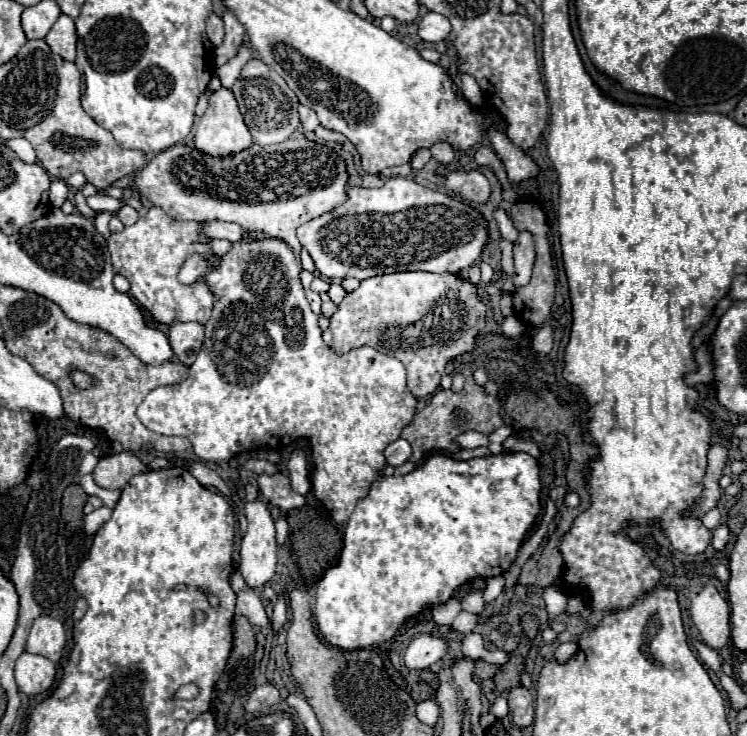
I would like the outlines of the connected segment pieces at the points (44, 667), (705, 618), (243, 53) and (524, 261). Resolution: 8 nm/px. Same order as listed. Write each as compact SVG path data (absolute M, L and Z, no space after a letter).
M23 652L15 662L15 680L19 692L29 696L41 694L53 686L55 664L45 656Z
M709 584L695 596L689 612L707 646L719 650L730 640L730 606L715 586Z
M243 44L243 46L241 46L241 50L239 50L239 54L237 54L233 60L229 60L227 64L223 64L223 66L217 66L217 68L215 68L215 74L219 76L221 84L223 84L223 86L227 86L227 88L231 88L231 86L235 84L237 76L239 76L239 70L241 70L241 68L243 68L243 64L250 59L251 51L245 44Z
M519 232L519 238L513 244L513 258L515 258L513 284L525 286L531 278L531 268L535 262L535 246L533 236L529 232Z

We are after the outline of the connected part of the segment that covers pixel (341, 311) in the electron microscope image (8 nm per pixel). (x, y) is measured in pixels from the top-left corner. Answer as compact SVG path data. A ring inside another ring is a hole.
M397 272L397 274L383 274L363 280L357 290L345 296L345 300L337 306L337 312L329 320L331 320L331 332L337 354L345 354L353 348L361 348L367 344L383 354L395 356L407 368L409 392L415 398L423 398L439 388L439 380L451 358L473 350L475 338L485 328L487 322L487 304L477 296L475 284L459 276L453 276L449 272L445 274Z

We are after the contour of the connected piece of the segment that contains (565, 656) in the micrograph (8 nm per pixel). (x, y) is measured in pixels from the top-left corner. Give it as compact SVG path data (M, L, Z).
M571 640L571 642L563 642L563 644L559 644L557 648L555 648L555 660L559 662L559 664L565 664L565 662L569 662L569 658L573 656L577 652L577 642L575 640Z

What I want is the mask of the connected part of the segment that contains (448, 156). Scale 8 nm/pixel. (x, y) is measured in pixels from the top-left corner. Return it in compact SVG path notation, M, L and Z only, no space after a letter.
M437 142L437 144L433 144L431 154L433 154L433 158L437 158L443 164L449 164L453 160L453 148L451 148L449 142Z

